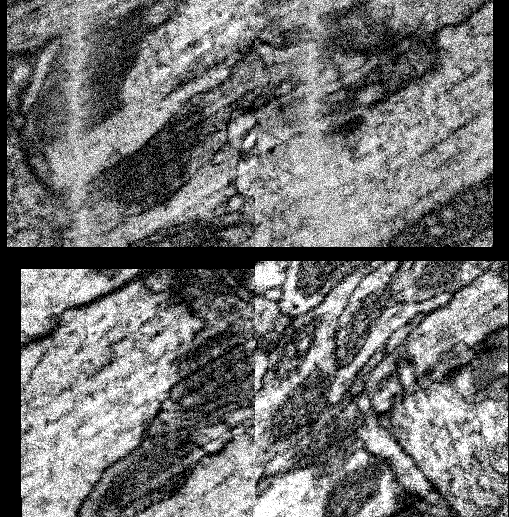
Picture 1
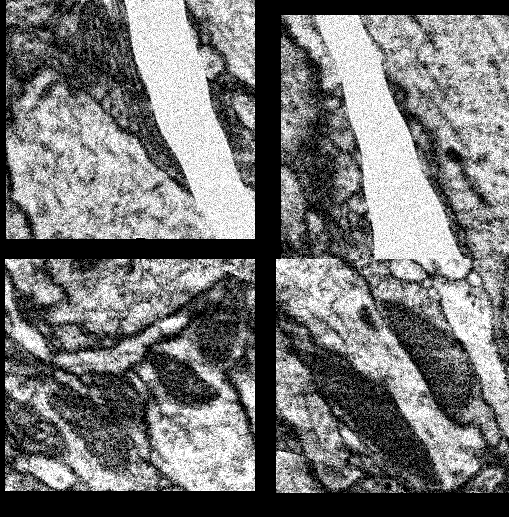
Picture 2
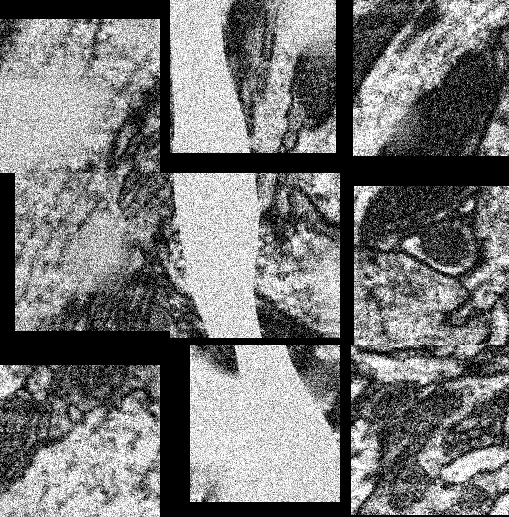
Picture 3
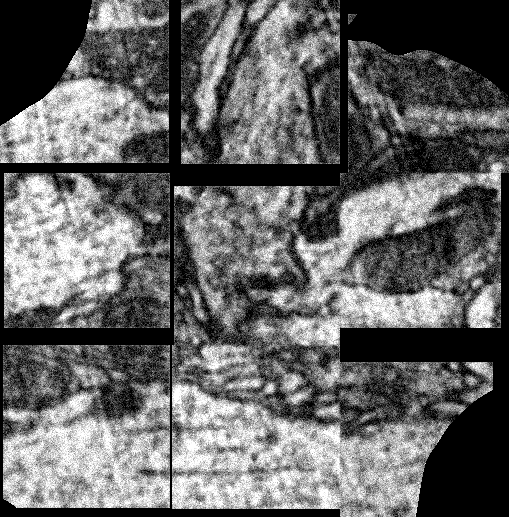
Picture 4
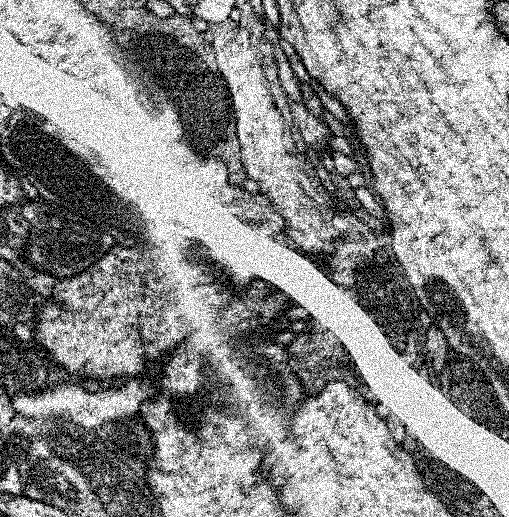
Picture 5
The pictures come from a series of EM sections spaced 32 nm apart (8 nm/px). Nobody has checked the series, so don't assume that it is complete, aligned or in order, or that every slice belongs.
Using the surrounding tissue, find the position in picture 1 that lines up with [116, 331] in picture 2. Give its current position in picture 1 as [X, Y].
[397, 424]

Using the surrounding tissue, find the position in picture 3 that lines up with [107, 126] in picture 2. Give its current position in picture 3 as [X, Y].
[77, 434]

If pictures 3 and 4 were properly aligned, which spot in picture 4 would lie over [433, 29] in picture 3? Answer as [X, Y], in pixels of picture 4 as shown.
[468, 185]

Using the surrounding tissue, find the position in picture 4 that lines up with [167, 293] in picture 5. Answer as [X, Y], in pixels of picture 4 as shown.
[230, 229]

